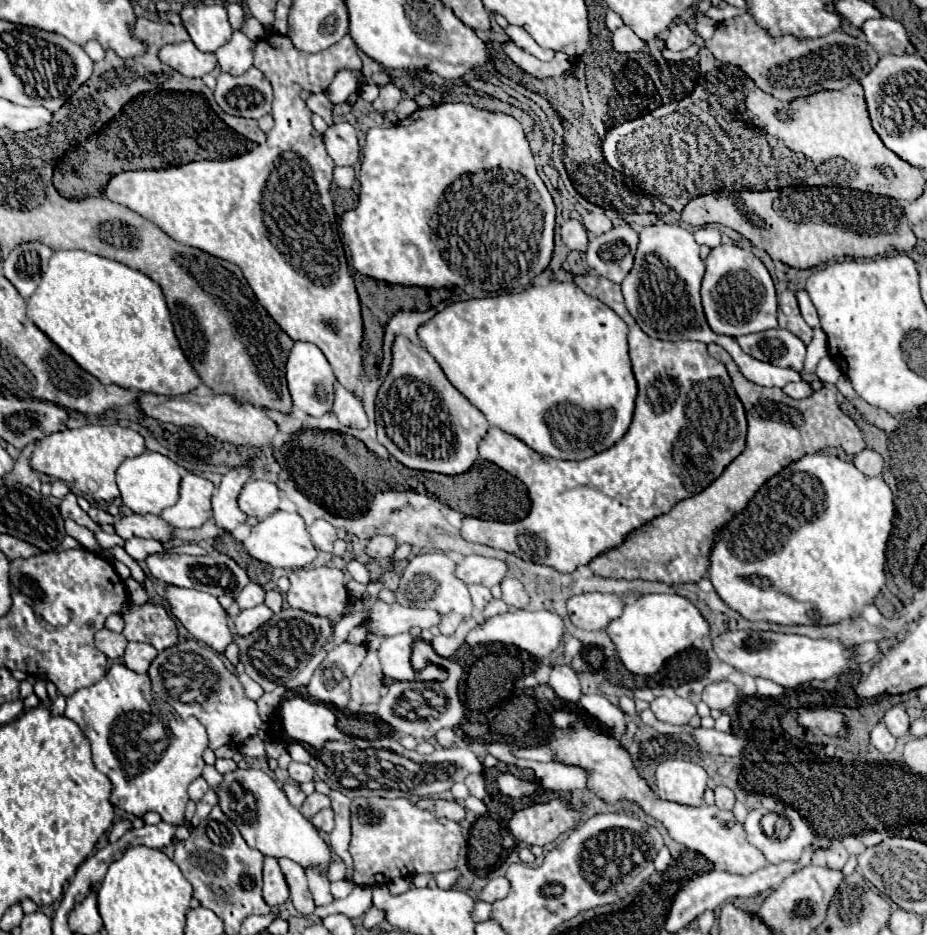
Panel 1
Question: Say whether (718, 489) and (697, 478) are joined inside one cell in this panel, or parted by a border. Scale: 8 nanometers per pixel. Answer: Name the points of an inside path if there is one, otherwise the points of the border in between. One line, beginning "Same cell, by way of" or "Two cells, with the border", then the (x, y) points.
Two cells, with the border (636, 529), (653, 521), (657, 516), (670, 512), (677, 502), (698, 494), (723, 473), (723, 470), (739, 456), (745, 447), (748, 430), (746, 414)

